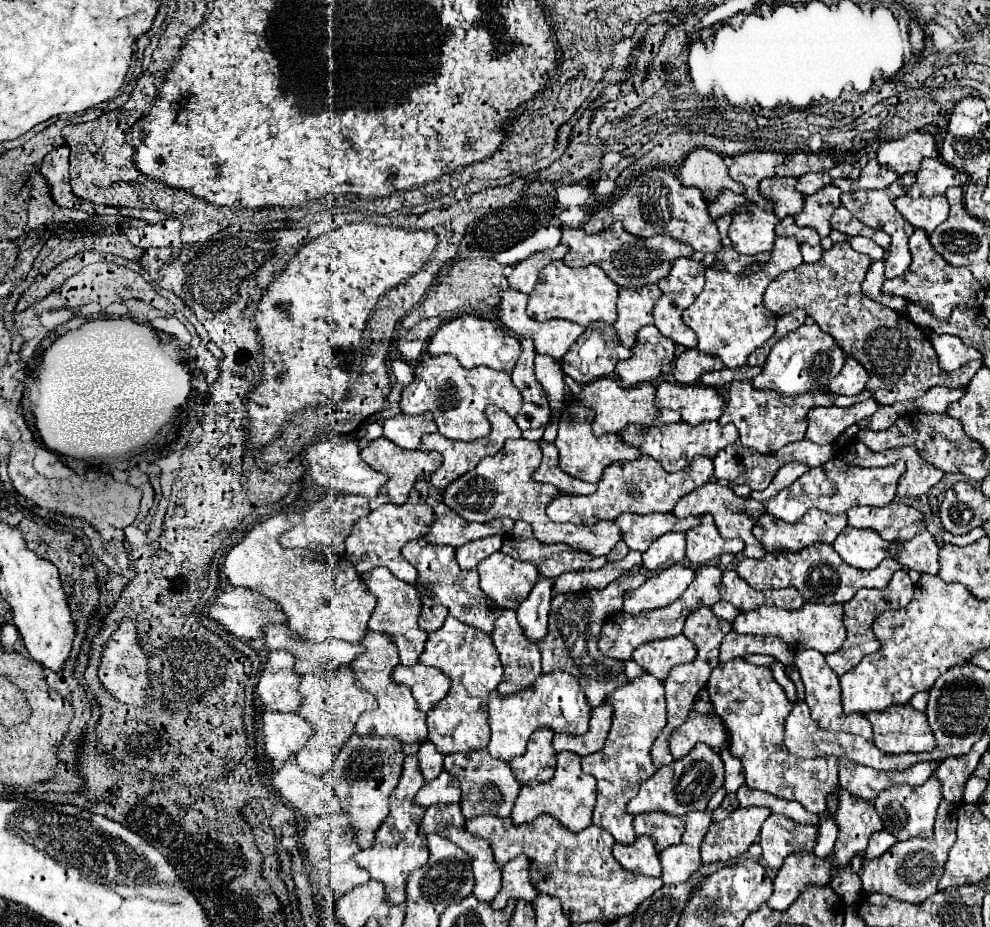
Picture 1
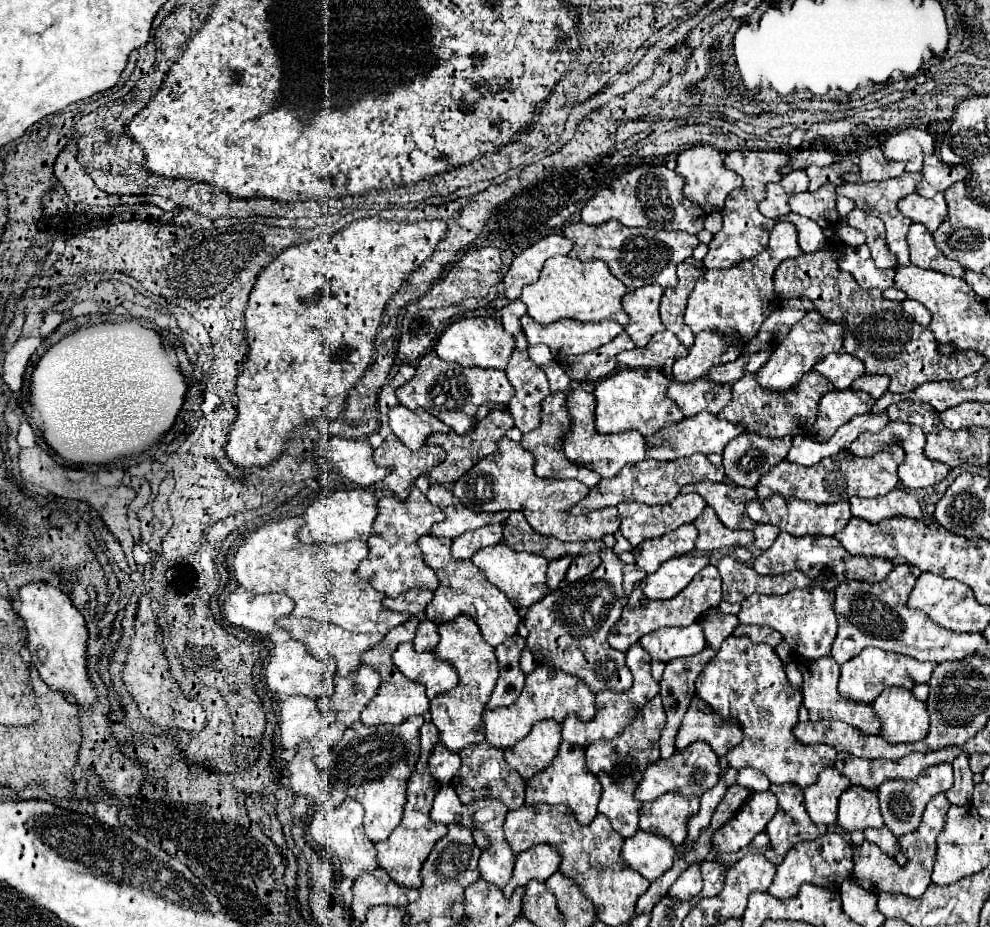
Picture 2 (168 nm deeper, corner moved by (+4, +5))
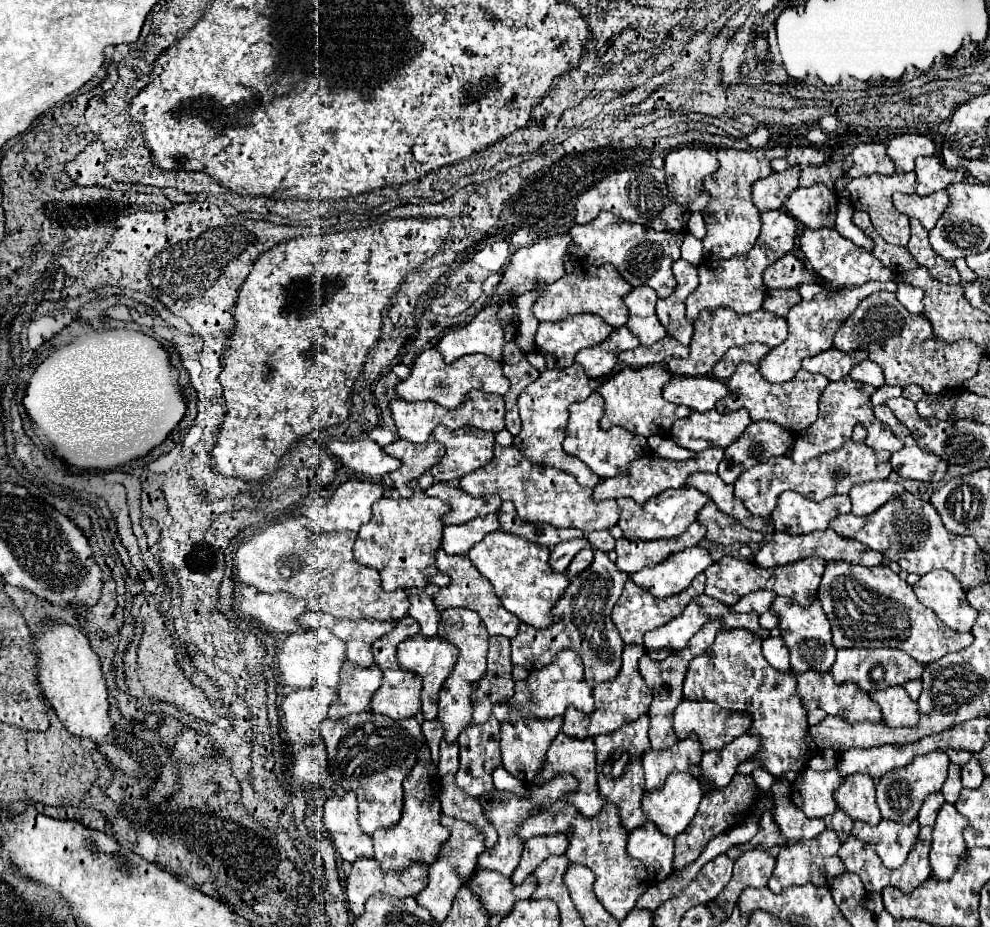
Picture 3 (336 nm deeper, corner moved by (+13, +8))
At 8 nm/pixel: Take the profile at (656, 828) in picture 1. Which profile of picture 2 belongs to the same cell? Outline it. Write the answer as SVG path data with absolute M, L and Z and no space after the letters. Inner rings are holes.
M666 794L660 796L660 800L642 804L638 824L642 830L666 836L666 840L670 840L674 846L680 846L686 836L686 820L690 814L696 812L698 804L698 798Z

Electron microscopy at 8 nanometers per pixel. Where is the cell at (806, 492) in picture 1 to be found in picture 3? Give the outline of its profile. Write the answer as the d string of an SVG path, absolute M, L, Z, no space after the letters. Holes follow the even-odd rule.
M847 441L841 449L823 453L821 457L813 457L803 465L797 465L789 457L773 457L771 461L755 465L747 469L747 473L739 475L739 479L735 481L735 497L743 501L749 513L769 517L777 505L777 497L783 491L795 491L811 501L823 501L825 497L831 495L847 495L851 487L859 483L887 479L889 473L893 471L889 457L891 457L889 451L873 451L865 443L855 443L855 441Z

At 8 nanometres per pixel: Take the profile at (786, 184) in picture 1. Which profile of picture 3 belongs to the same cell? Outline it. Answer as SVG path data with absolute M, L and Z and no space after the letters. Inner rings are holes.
M789 167L785 171L773 172L765 179L759 179L753 185L753 203L757 205L759 211L769 211L769 209L779 209L791 195L791 191L797 188L801 169Z

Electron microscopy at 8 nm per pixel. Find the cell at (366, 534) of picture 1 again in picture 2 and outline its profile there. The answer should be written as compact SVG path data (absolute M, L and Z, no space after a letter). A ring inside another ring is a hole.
M412 486L410 496L402 502L392 496L382 498L378 502L378 516L372 526L372 536L368 538L368 556L356 568L356 576L368 580L372 588L390 598L396 598L408 590L436 590L438 578L432 568L424 564L416 540L424 534L430 534L432 524L442 520L444 512L438 506L430 504L428 498L416 486Z

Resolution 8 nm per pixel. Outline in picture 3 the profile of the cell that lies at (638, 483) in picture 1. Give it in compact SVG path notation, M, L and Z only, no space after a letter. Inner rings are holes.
M715 447L715 449L705 449L699 451L695 459L685 459L685 461L669 461L669 459L661 459L657 455L645 455L637 461L631 463L629 467L629 475L619 475L619 477L611 477L611 479L603 479L597 487L593 487L593 495L595 501L603 501L603 499L619 499L619 497L631 497L637 503L645 503L647 499L667 491L667 489L679 489L685 487L685 481L691 473L695 471L707 471L707 473L717 473L717 465L723 459L723 449Z

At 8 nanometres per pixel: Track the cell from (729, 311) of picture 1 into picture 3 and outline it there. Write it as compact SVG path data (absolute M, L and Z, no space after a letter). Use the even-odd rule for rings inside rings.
M771 209L767 213L761 213L761 235L749 253L735 255L727 261L705 261L699 265L699 287L687 297L687 317L695 319L699 311L715 307L729 307L739 315L761 309L765 297L765 285L761 275L765 267L793 251L797 235L799 221L795 221L795 217L791 217L787 211Z

